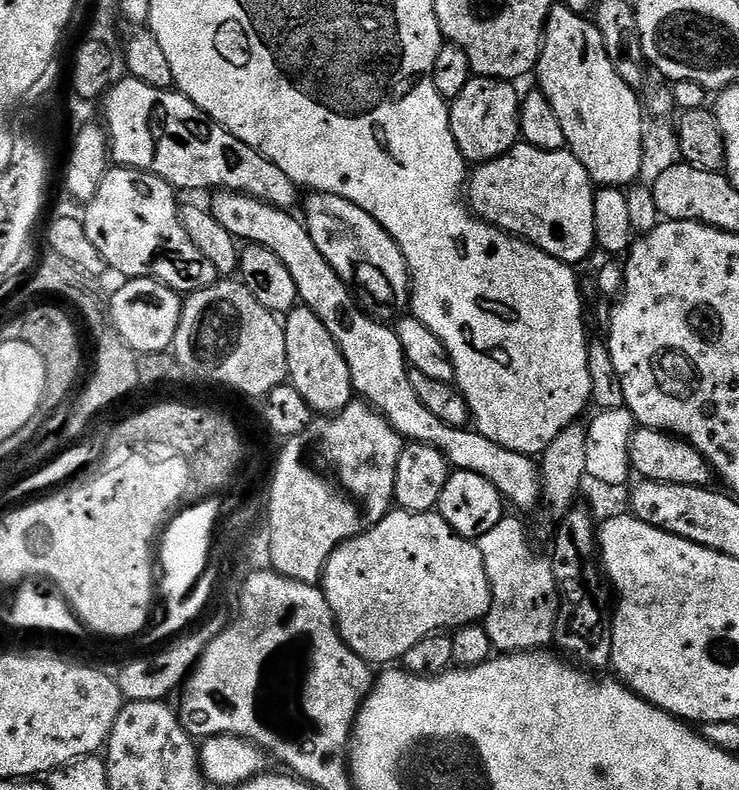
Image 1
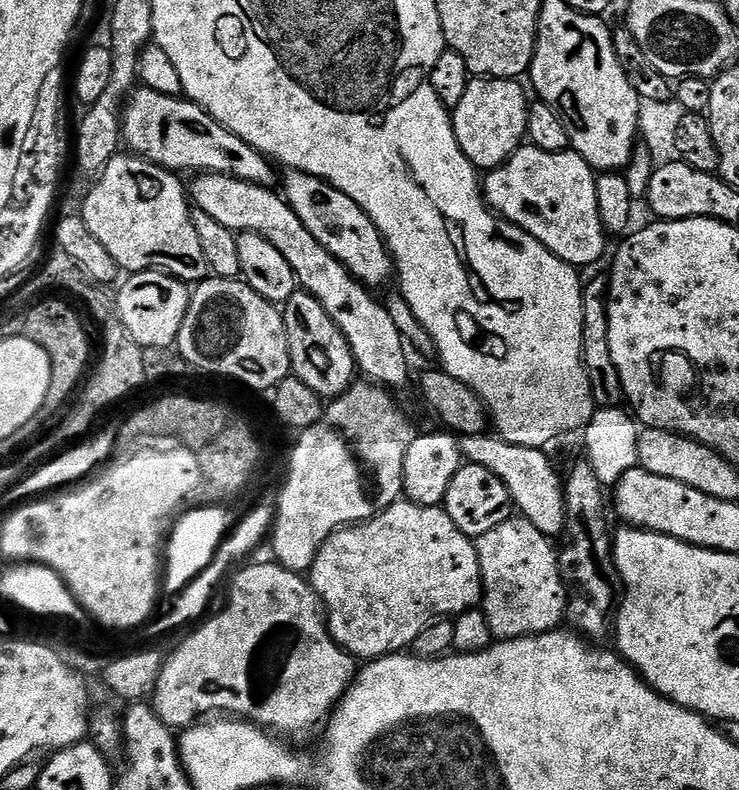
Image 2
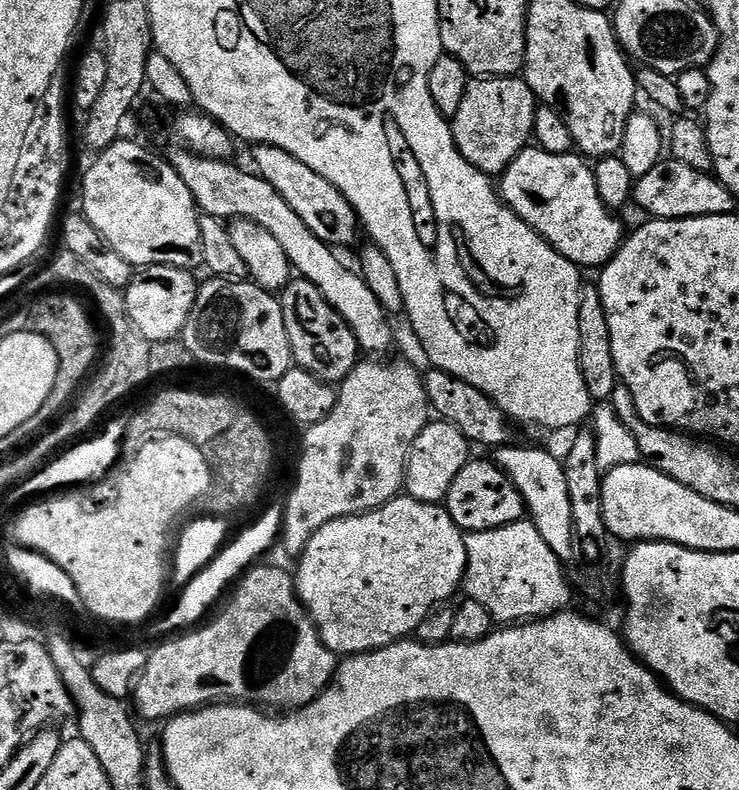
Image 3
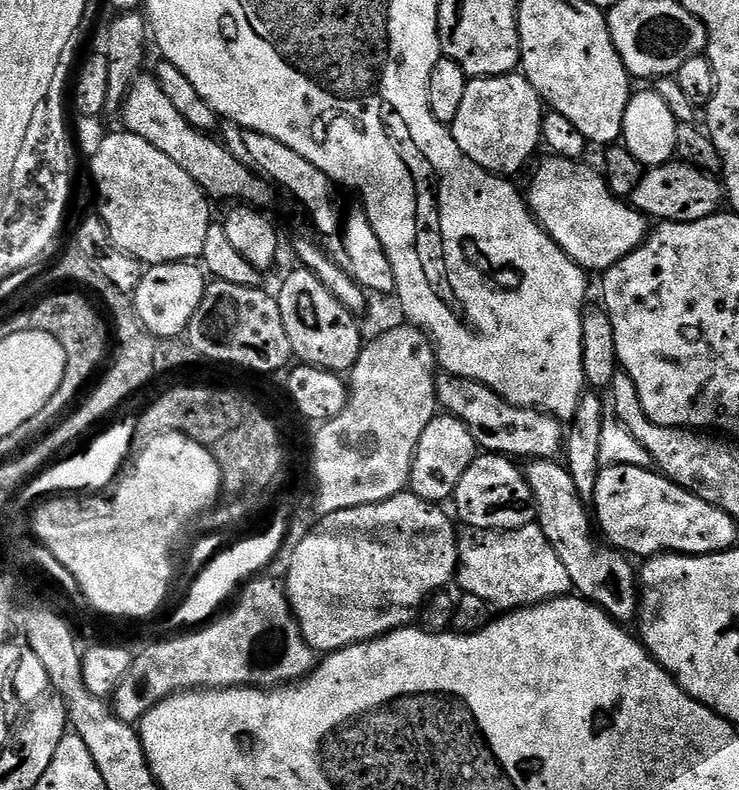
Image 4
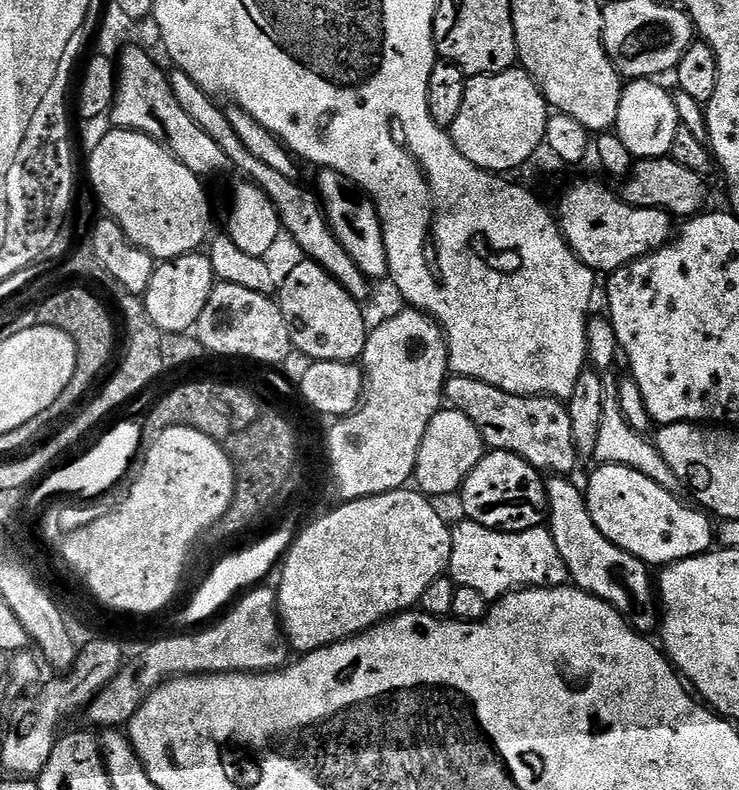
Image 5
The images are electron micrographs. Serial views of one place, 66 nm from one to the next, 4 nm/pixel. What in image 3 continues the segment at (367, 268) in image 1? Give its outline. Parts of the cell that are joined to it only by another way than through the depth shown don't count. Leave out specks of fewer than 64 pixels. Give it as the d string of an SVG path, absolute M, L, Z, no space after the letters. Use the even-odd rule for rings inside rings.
M256 146L251 151L256 159L254 168L260 179L270 182L270 186L274 186L274 190L278 190L282 198L286 198L286 206L290 206L290 210L294 210L294 214L298 214L298 218L302 218L302 222L306 222L306 226L314 230L321 242L336 250L355 242L356 228L358 232L356 211L352 209L352 203L329 180L322 178L322 174L314 174L314 170L306 166L306 162L298 162L298 158L286 154L286 150Z

